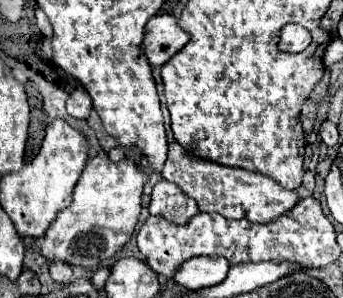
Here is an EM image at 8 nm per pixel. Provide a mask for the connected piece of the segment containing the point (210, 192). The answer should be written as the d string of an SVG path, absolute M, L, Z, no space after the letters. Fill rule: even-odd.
M170 143L168 145L168 159L162 167L162 177L166 181L176 183L188 197L192 197L200 211L204 213L218 213L228 219L248 219L252 223L272 223L280 215L288 213L290 207L296 207L300 201L296 191L288 191L280 187L274 179L264 177L254 171L234 169L216 165L210 161L200 161L198 157L190 155L182 145Z

